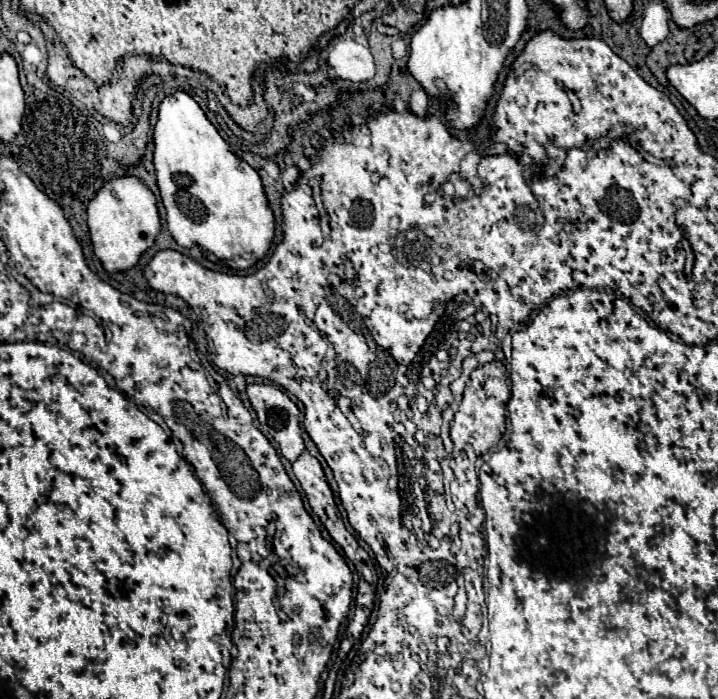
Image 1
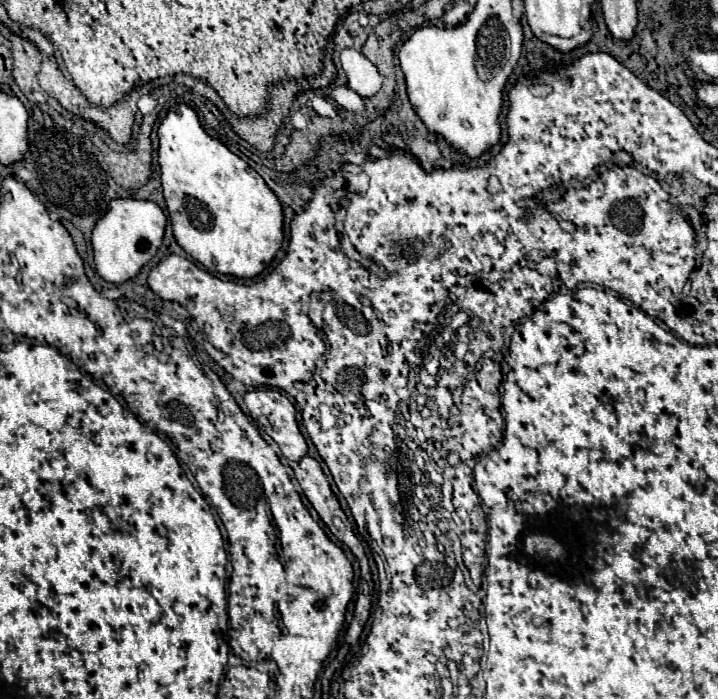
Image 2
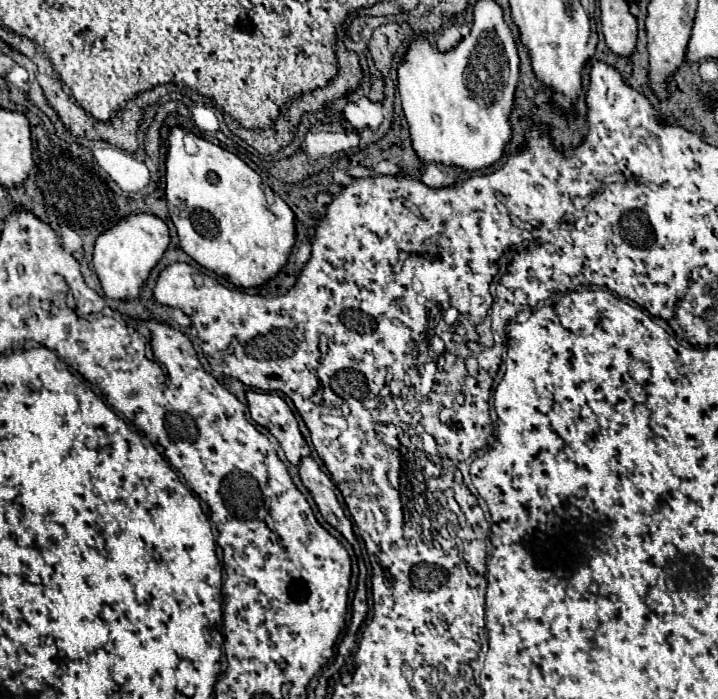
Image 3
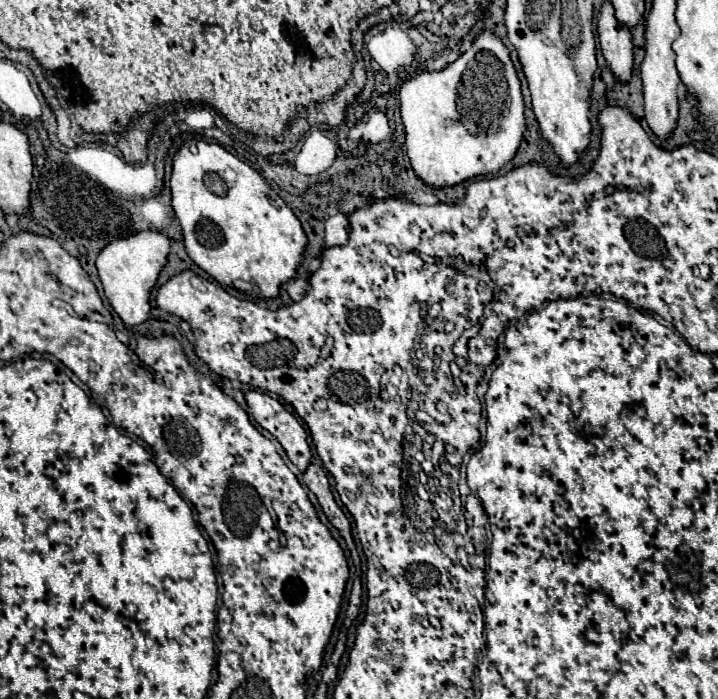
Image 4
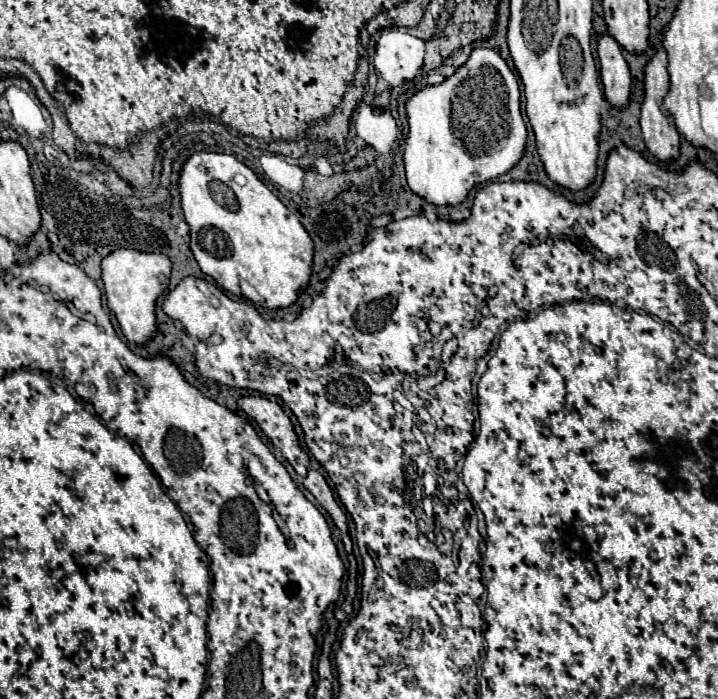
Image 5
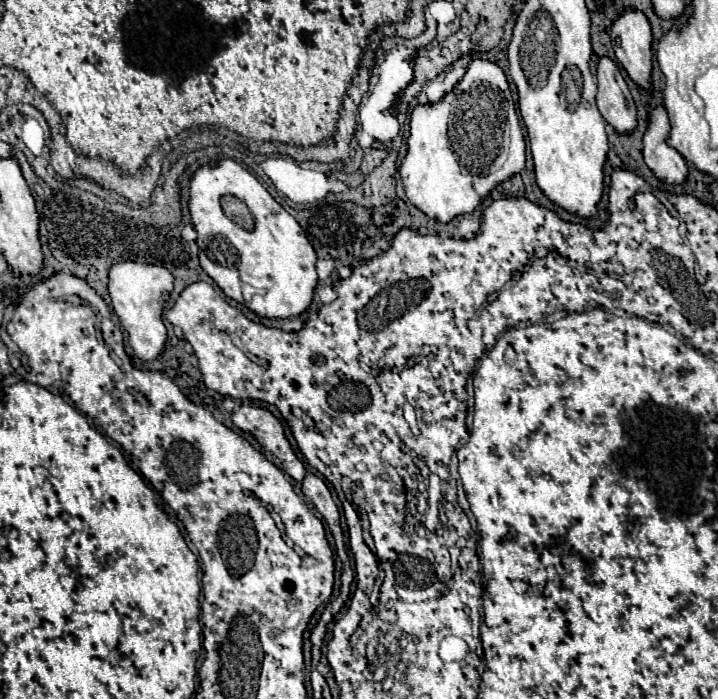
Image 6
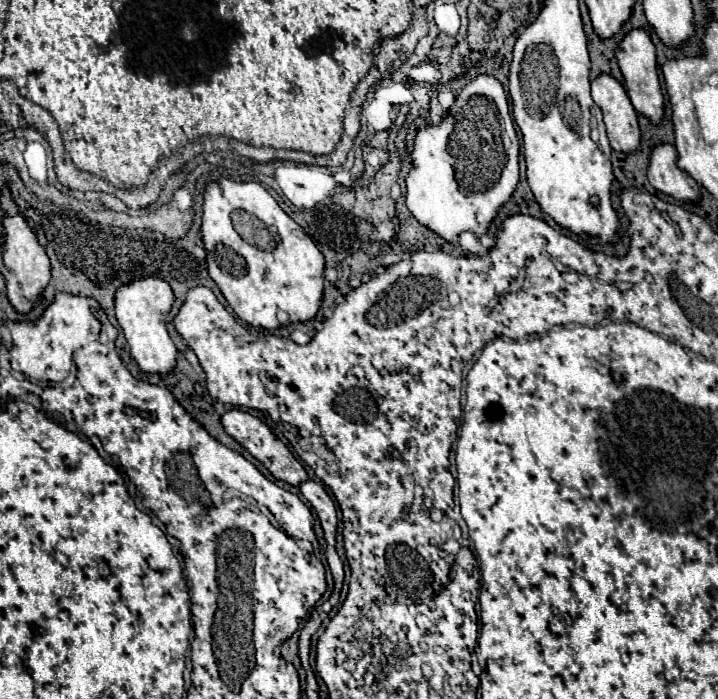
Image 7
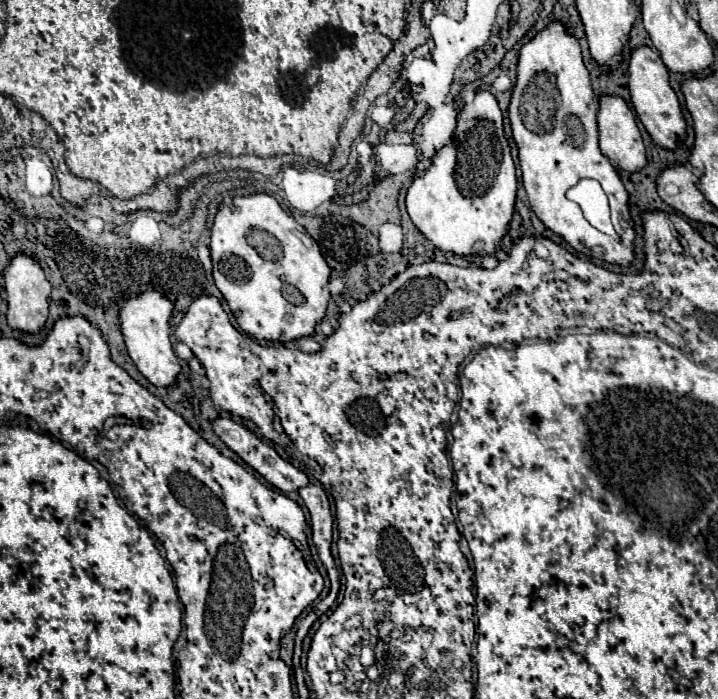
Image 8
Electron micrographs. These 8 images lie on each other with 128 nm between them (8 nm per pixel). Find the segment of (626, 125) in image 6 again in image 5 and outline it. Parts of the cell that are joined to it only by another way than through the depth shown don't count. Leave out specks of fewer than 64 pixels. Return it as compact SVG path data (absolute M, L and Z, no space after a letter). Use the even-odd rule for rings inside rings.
M612 36L598 38L598 60L606 102L612 108L626 108L630 102L632 78L628 64L622 58L622 48Z

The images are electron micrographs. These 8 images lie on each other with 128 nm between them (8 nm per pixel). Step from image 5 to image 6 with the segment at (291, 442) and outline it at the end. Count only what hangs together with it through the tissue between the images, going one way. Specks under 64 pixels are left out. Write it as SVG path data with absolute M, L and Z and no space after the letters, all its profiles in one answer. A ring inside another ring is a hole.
M240 404L240 408L232 414L232 424L242 432L250 432L264 450L272 452L282 462L290 478L302 482L306 468L292 450L288 438L284 436L282 424L266 408L254 404Z

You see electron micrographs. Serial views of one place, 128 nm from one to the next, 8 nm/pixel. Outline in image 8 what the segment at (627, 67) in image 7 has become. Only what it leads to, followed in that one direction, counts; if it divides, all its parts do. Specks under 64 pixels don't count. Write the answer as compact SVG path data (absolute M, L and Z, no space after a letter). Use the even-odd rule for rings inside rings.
M640 46L630 56L628 72L630 72L628 88L630 88L632 104L634 104L634 110L640 118L640 122L652 136L654 144L658 144L664 150L676 150L678 142L682 142L686 138L686 120L684 120L680 102L678 102L678 96L670 86L668 70L666 70L662 58L658 56L658 52L652 52L648 46Z

